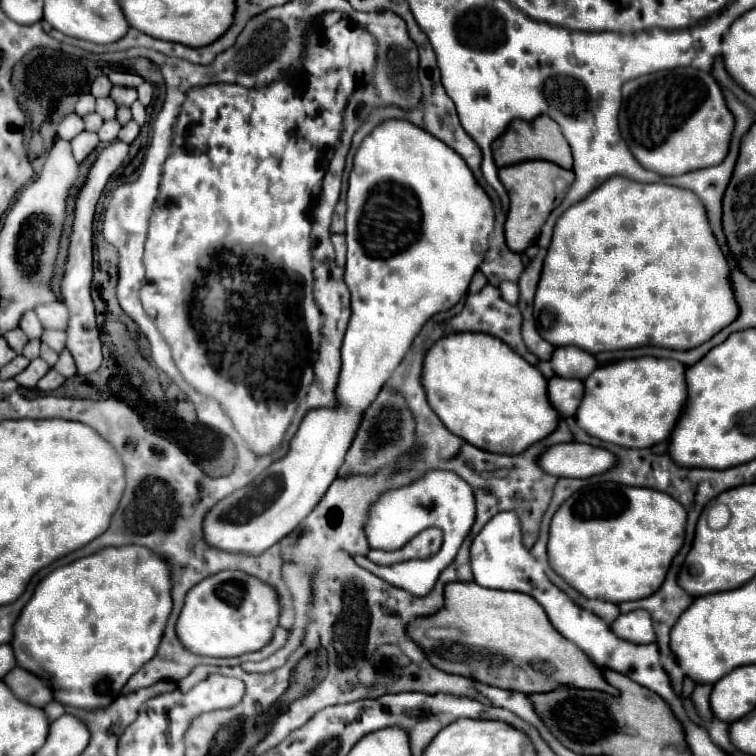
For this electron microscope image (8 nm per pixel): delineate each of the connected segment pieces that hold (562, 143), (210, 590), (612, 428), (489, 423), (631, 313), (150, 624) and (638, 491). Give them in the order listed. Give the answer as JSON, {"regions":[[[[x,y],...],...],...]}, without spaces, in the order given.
{"regions":[[[[539,115],[533,121],[519,121],[519,119],[511,121],[509,127],[505,129],[505,133],[493,141],[491,149],[493,149],[493,159],[495,159],[497,167],[507,167],[507,165],[515,165],[521,161],[531,161],[531,159],[553,161],[565,169],[573,167],[571,149],[569,149],[565,137],[561,135],[559,125],[547,115]]],[[[221,571],[203,579],[187,593],[175,629],[177,637],[181,637],[181,645],[191,653],[237,657],[267,645],[277,627],[277,617],[277,593],[269,585],[241,571]]],[[[637,357],[623,359],[609,365],[599,365],[585,381],[585,397],[577,407],[577,425],[605,443],[633,443],[621,445],[629,449],[643,449],[663,443],[687,399],[685,365],[673,359]]],[[[449,333],[437,341],[423,357],[421,385],[425,389],[429,407],[451,433],[491,453],[521,453],[557,427],[559,413],[547,399],[547,379],[503,341],[497,341],[497,337],[489,337],[485,333]]],[[[609,177],[601,187],[593,189],[585,199],[571,205],[555,223],[553,239],[547,249],[545,265],[541,271],[539,287],[535,293],[535,325],[539,335],[549,341],[555,347],[563,345],[575,345],[587,353],[601,353],[601,351],[615,351],[615,349],[633,349],[643,345],[655,345],[665,349],[677,349],[687,351],[697,345],[703,345],[709,341],[717,331],[727,327],[737,317],[737,305],[733,299],[731,285],[727,281],[727,263],[723,253],[719,251],[719,245],[715,243],[715,237],[709,229],[705,209],[701,201],[687,189],[679,189],[665,183],[639,183],[625,177]]],[[[139,545],[105,547],[89,557],[57,567],[39,581],[21,617],[17,617],[11,647],[17,667],[43,677],[57,703],[77,709],[105,709],[121,693],[127,679],[157,653],[169,613],[171,577],[165,561]]],[[[599,481],[579,489],[569,497],[553,515],[549,525],[547,555],[553,571],[565,579],[575,591],[587,599],[599,599],[609,603],[637,601],[649,597],[661,587],[671,559],[683,545],[687,513],[667,493],[657,493],[643,487],[625,487],[611,481]]]]}

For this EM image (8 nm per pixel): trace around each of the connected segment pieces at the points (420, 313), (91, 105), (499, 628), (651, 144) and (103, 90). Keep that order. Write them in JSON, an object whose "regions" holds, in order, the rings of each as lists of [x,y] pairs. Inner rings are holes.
{"regions":[[[[381,121],[361,141],[361,145],[359,145],[359,149],[353,157],[353,169],[349,173],[349,189],[347,189],[345,203],[347,203],[347,213],[345,213],[345,241],[347,241],[345,283],[351,291],[353,315],[351,315],[351,321],[349,321],[349,327],[347,327],[347,333],[345,333],[345,339],[343,339],[343,345],[341,345],[341,373],[339,373],[339,381],[337,381],[337,409],[311,409],[309,413],[305,413],[297,433],[289,441],[289,451],[285,453],[285,457],[273,461],[253,483],[249,483],[247,487],[231,493],[229,497],[223,497],[221,501],[217,501],[217,505],[213,505],[213,509],[209,509],[205,513],[205,517],[203,517],[203,541],[213,549],[221,549],[223,553],[259,555],[259,553],[267,551],[269,547],[273,547],[275,543],[279,543],[283,537],[287,537],[315,509],[315,505],[321,501],[321,497],[325,495],[329,485],[339,475],[341,461],[345,461],[345,453],[349,451],[349,445],[353,443],[353,433],[357,433],[357,423],[361,423],[361,413],[375,401],[377,393],[381,391],[385,381],[391,377],[393,369],[405,357],[405,353],[411,347],[411,343],[413,343],[415,335],[419,333],[419,329],[435,313],[451,309],[461,299],[461,295],[467,291],[469,281],[471,281],[473,273],[477,271],[477,267],[481,265],[483,255],[489,247],[487,239],[489,239],[489,233],[493,231],[493,221],[495,221],[491,199],[477,185],[477,181],[475,181],[471,169],[465,165],[465,161],[461,161],[461,157],[457,157],[457,153],[453,153],[453,149],[449,149],[449,145],[445,145],[437,137],[429,137],[429,133],[425,133],[423,129],[417,129],[417,125],[409,125],[409,121]]],[[[83,93],[83,95],[79,97],[77,105],[75,105],[75,113],[83,117],[83,115],[87,115],[87,113],[91,113],[91,111],[95,111],[95,97],[93,97],[91,93]]],[[[475,581],[447,583],[445,609],[433,613],[433,617],[417,617],[417,621],[411,621],[409,637],[425,649],[425,655],[437,669],[499,689],[545,693],[559,685],[571,685],[617,695],[603,679],[601,669],[595,667],[579,647],[553,629],[543,607],[527,593],[485,589]]],[[[681,67],[637,77],[623,85],[619,129],[633,157],[663,177],[719,165],[729,149],[733,115],[707,71]]],[[[107,75],[97,77],[97,81],[93,81],[93,85],[91,85],[91,93],[95,97],[107,97],[109,89],[111,89],[111,81],[107,79]]]]}

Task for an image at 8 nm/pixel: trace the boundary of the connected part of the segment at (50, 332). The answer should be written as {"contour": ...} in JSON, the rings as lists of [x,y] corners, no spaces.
{"contour":[[[43,329],[41,341],[47,343],[49,347],[53,347],[57,353],[61,353],[61,349],[65,347],[65,331],[55,331],[55,329]]]}

